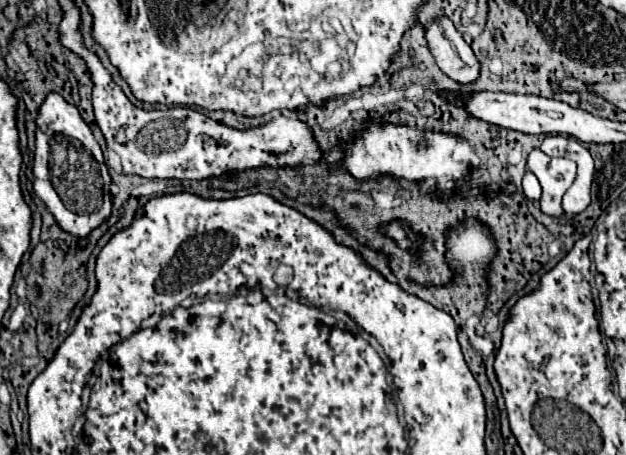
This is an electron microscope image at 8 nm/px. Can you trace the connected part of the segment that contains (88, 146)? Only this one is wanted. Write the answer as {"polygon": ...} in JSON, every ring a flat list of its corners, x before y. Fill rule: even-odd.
{"polygon":[[47,95,37,117,37,151,33,163,33,189,45,201,65,233,87,237,111,217,113,197,105,183,111,183,103,151,95,141,89,125,81,119,77,107,69,105,61,95]]}

